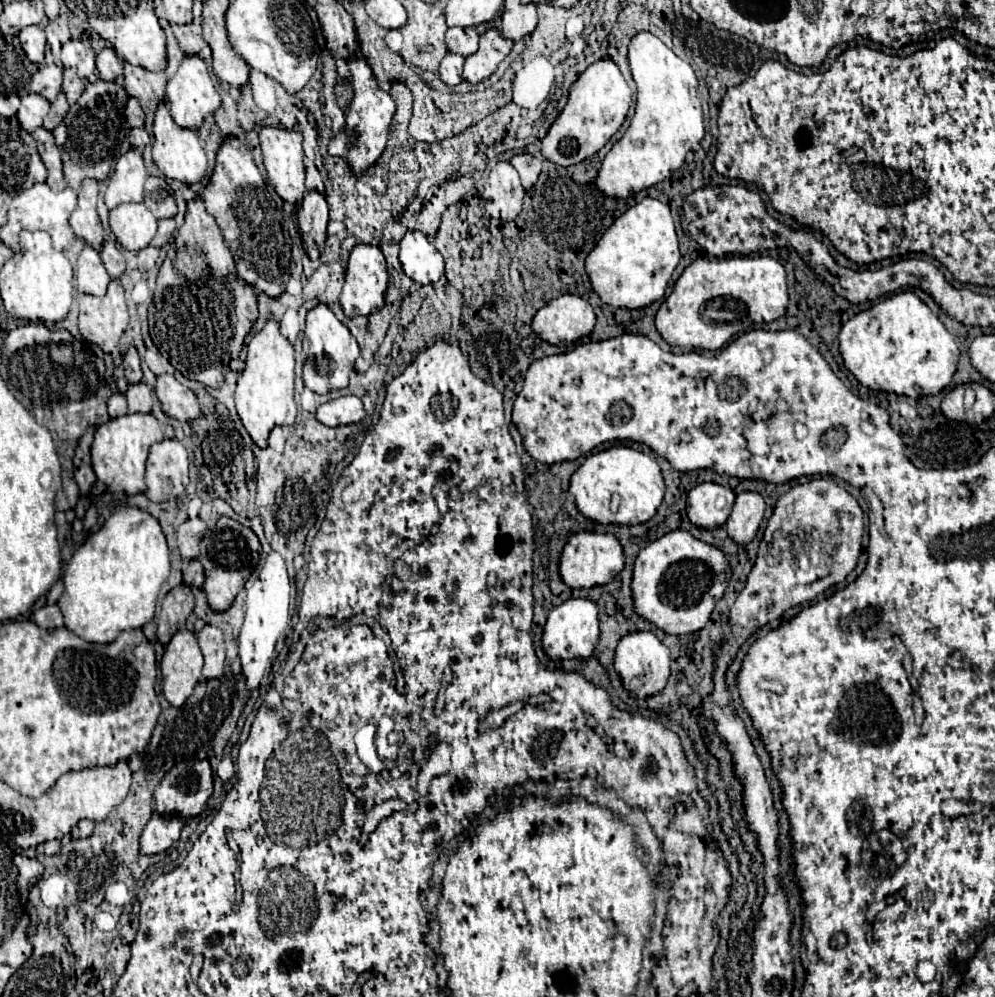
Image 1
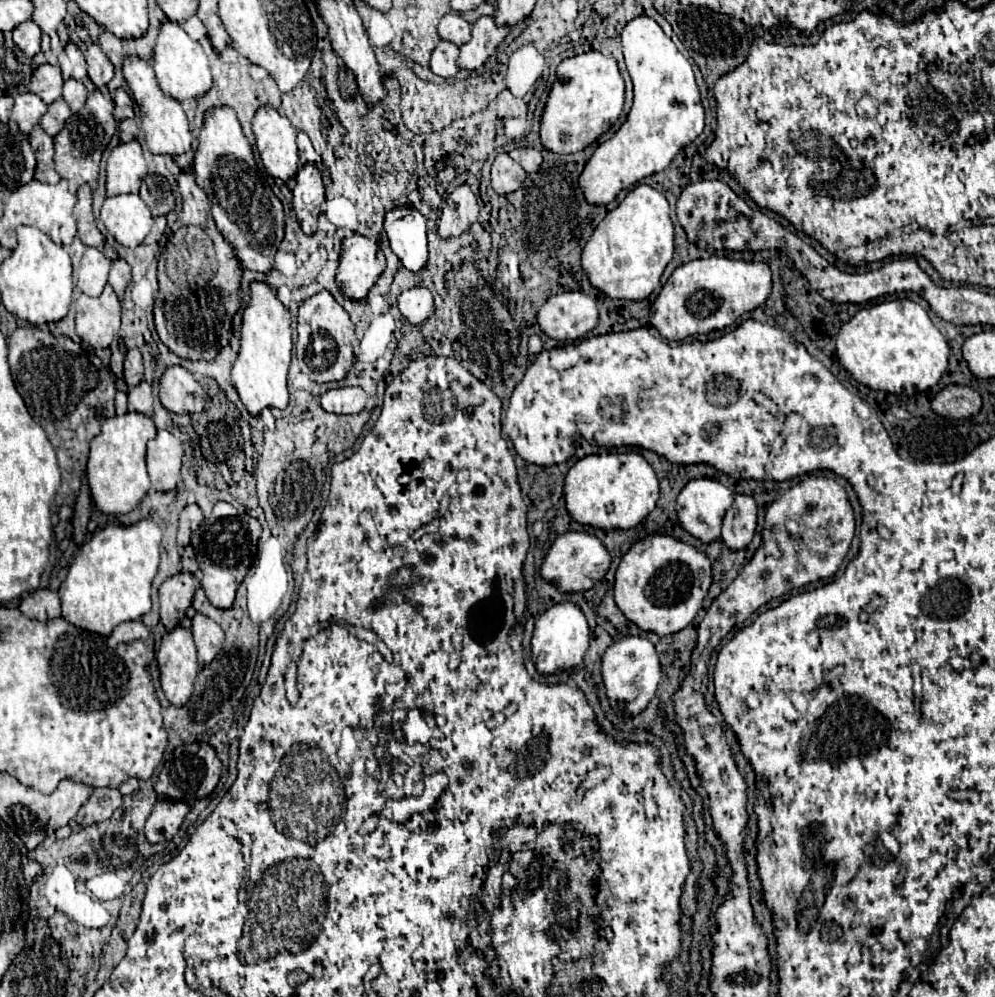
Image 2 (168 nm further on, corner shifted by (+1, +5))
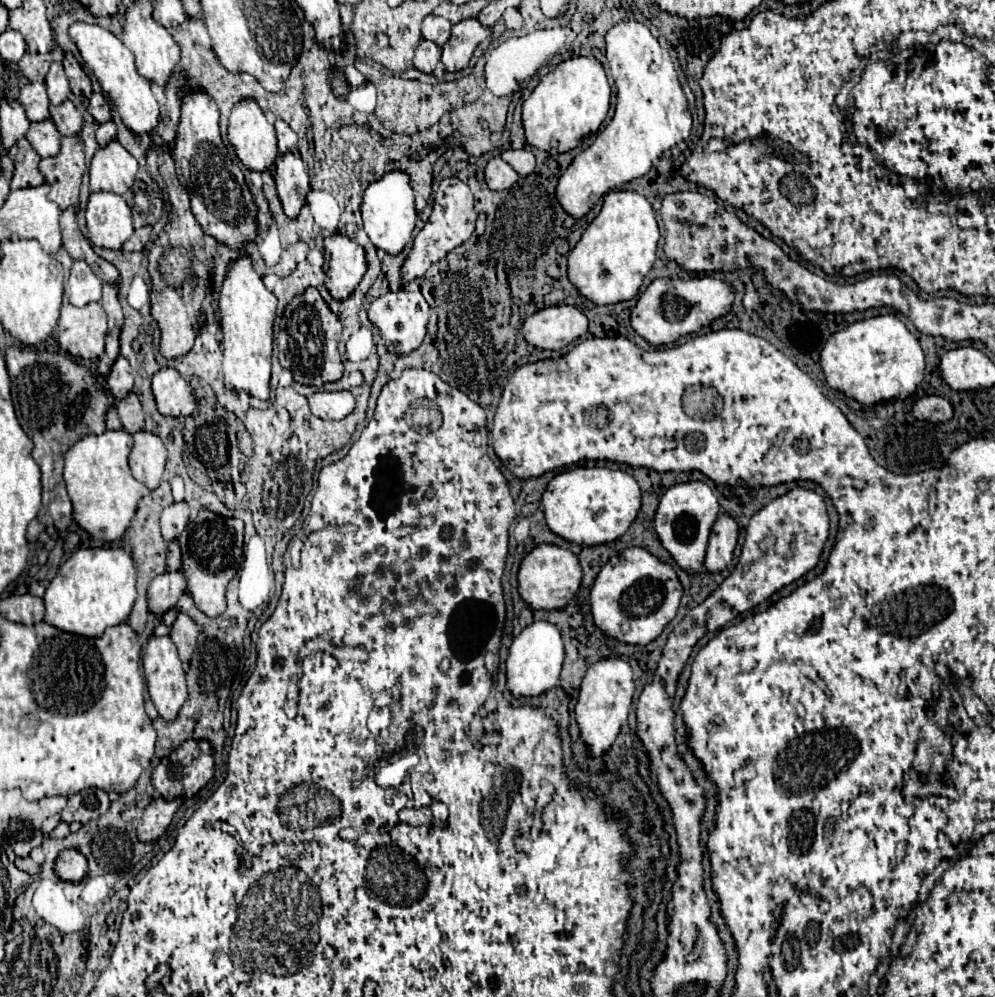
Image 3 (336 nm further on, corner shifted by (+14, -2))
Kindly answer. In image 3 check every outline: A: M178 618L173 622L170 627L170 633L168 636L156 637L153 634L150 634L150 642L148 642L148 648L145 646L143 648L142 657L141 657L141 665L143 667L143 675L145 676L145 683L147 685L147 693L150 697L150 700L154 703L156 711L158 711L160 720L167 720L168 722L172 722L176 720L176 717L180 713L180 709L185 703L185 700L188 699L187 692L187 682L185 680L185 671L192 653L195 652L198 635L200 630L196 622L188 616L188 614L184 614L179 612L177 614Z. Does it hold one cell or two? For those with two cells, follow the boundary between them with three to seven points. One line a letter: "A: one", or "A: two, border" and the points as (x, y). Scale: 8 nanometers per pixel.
A: two, border (169, 634), (179, 660), (185, 666)

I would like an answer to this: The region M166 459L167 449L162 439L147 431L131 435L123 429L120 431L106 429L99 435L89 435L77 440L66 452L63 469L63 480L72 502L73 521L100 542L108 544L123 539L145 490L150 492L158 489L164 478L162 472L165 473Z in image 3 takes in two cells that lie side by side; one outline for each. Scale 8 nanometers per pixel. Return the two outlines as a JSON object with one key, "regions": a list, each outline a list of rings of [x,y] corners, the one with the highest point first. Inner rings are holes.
{"regions":[[[[108,430],[77,440],[65,455],[63,480],[72,502],[73,521],[92,538],[103,543],[123,539],[136,514],[145,490],[130,471],[128,458],[132,435],[125,430]]],[[[141,431],[132,435],[133,446],[128,458],[131,474],[141,482],[144,490],[158,489],[164,478],[167,449],[162,439],[154,434]]]]}

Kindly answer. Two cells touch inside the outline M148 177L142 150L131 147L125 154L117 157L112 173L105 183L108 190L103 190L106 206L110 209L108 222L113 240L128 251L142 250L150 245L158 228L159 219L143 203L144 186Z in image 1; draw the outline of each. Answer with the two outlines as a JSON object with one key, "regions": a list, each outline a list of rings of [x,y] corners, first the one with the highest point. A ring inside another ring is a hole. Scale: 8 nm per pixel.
{"regions":[[[[131,147],[125,154],[119,155],[105,183],[105,186],[108,185],[108,190],[103,190],[106,206],[111,209],[124,203],[143,203],[144,186],[148,177],[149,172],[145,168],[141,149]]],[[[124,203],[109,210],[108,222],[114,242],[130,251],[142,250],[153,240],[158,228],[154,214],[144,203]]]]}

